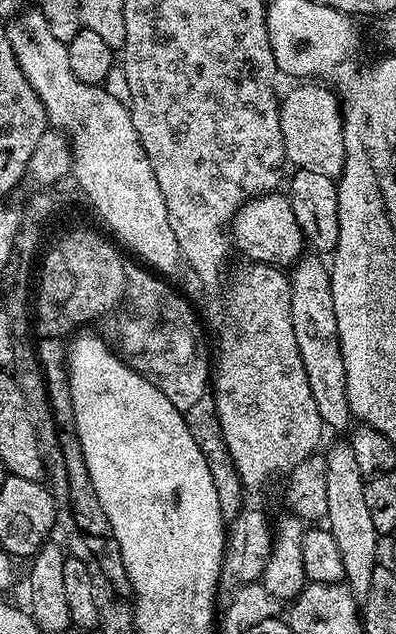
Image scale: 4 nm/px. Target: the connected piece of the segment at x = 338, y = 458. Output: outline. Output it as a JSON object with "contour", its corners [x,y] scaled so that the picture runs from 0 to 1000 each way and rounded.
{"contour":[[[871,692],[843,699],[821,711],[823,726],[823,833],[861,866],[869,913],[886,937],[904,950],[917,950],[934,931],[937,910],[955,891],[955,853],[960,844],[944,833],[927,804],[922,759],[896,729],[894,710]]]}

